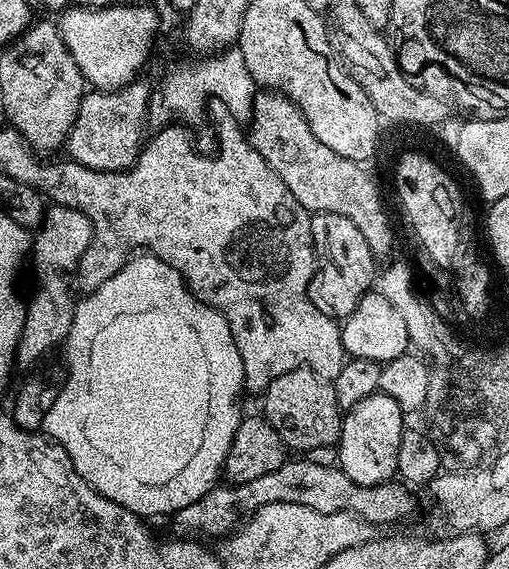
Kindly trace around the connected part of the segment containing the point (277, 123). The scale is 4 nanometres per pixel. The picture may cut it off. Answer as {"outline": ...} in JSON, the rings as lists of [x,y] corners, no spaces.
{"outline":[[[262,89],[255,94],[254,112],[250,114],[248,126],[252,149],[256,149],[256,153],[268,161],[276,177],[292,189],[292,197],[311,213],[327,211],[348,217],[348,221],[364,233],[364,241],[368,241],[368,249],[372,249],[375,260],[382,261],[394,243],[394,231],[382,208],[382,195],[373,177],[365,171],[367,168],[356,161],[348,161],[348,157],[340,157],[340,153],[332,153],[332,149],[312,133],[302,110],[279,92]]]}

